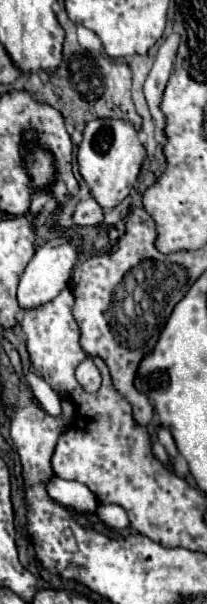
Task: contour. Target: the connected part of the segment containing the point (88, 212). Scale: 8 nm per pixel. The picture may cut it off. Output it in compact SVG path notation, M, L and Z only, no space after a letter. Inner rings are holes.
M88 198L76 206L76 212L72 218L74 218L74 224L78 226L96 226L104 220L104 210L94 198Z

